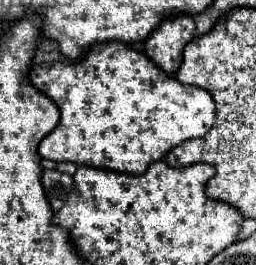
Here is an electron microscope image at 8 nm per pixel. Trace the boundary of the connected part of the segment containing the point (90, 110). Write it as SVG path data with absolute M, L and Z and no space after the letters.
M98 43L92 51L78 63L42 63L34 65L30 71L32 85L46 93L60 109L58 127L46 135L38 147L40 157L50 161L70 161L100 169L112 169L120 173L142 175L150 163L164 159L166 153L188 139L204 137L216 121L214 99L208 91L196 85L184 85L174 77L166 75L160 67L152 65L144 53L130 49L124 43Z

